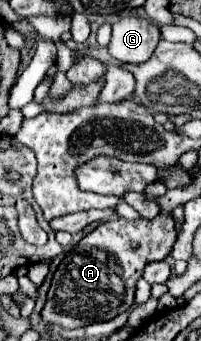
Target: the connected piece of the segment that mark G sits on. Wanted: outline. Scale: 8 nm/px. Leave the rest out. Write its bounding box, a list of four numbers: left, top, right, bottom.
[108,16,160,64]

